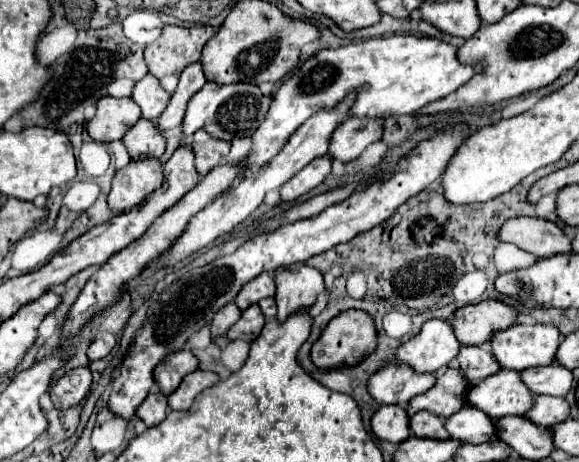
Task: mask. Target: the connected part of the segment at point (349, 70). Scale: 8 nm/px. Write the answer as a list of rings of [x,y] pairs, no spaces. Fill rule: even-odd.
[[[394,35],[386,39],[354,41],[340,49],[324,49],[312,59],[304,61],[294,75],[274,93],[266,121],[252,133],[252,151],[248,155],[248,167],[262,167],[268,163],[286,143],[286,139],[316,111],[330,109],[344,95],[358,87],[358,97],[350,109],[358,117],[390,117],[416,113],[428,103],[454,93],[468,83],[480,67],[468,67],[456,59],[458,47],[432,37]],[[368,83],[368,89],[362,85]]]

